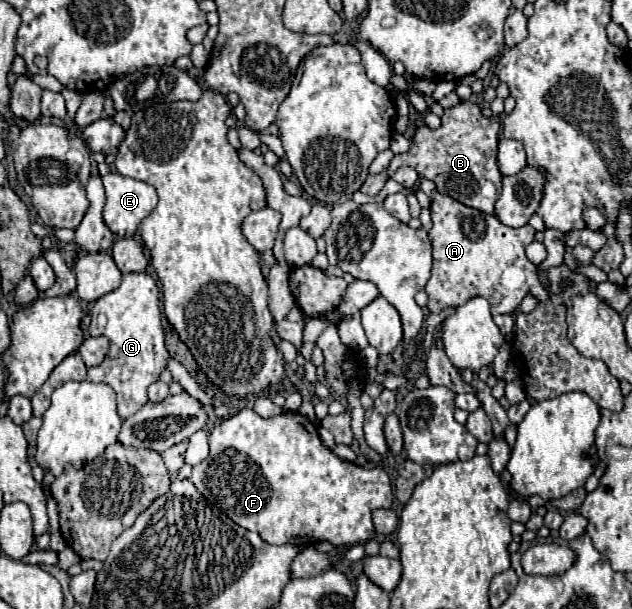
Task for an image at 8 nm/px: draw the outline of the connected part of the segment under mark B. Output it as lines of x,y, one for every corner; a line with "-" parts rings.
461,101
455,107
445,109
441,115
441,127
431,129
427,125
415,127
415,135
411,139
411,147
405,153
393,157
389,167
377,175
369,175
363,183
361,191
367,195
377,195
385,181
401,167
413,167
419,177
425,177
435,183
435,189
443,195
457,199
459,203
479,209
483,213
493,213
493,205
497,201
501,173
497,165
497,143
499,143
501,125
497,119
487,119
481,115
481,109
475,103

